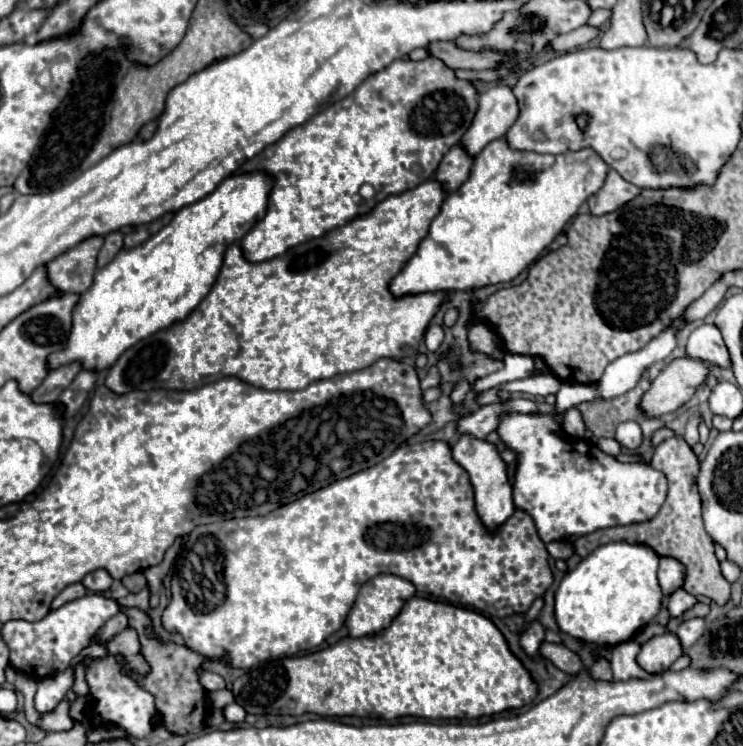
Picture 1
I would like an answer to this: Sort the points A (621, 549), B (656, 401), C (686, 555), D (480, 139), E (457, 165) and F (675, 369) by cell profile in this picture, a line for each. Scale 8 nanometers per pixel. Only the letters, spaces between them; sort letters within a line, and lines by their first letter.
A
B F
C
D
E

